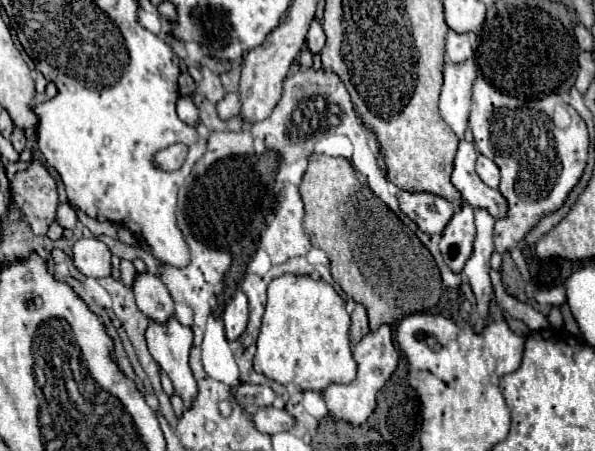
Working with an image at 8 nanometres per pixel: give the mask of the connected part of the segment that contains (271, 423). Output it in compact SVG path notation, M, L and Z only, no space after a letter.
M273 406L255 410L251 414L251 420L253 420L253 426L263 434L275 434L281 430L289 430L293 426L293 416L289 416L285 410L273 408Z

